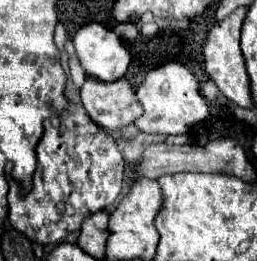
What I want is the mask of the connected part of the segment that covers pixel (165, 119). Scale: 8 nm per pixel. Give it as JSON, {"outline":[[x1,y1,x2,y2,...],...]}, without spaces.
{"outline":[[166,63,158,69,152,69,146,75,144,83,138,87,138,99,144,107,144,115,136,119,136,127,146,133,186,133,194,123,202,121,208,115,208,105,200,95,198,79,182,63]]}

